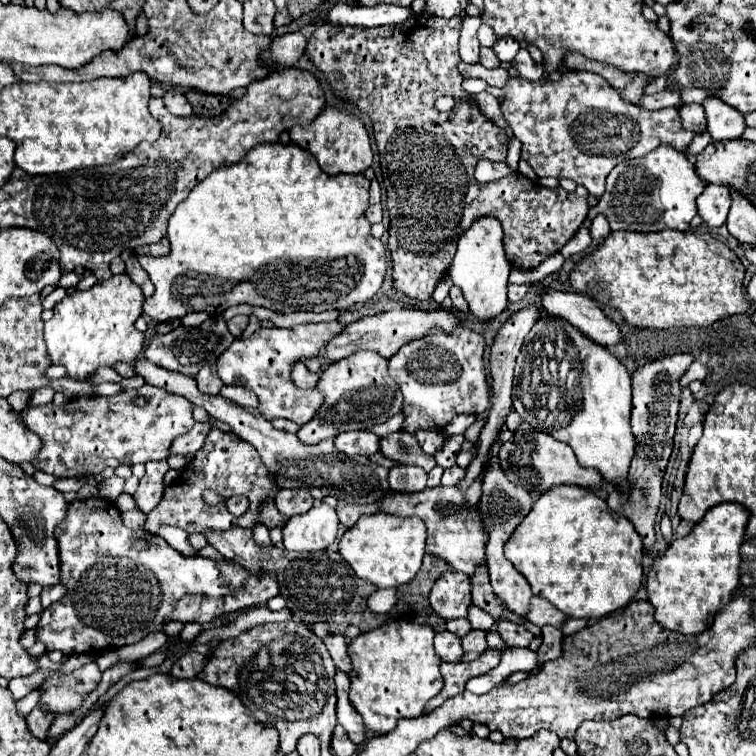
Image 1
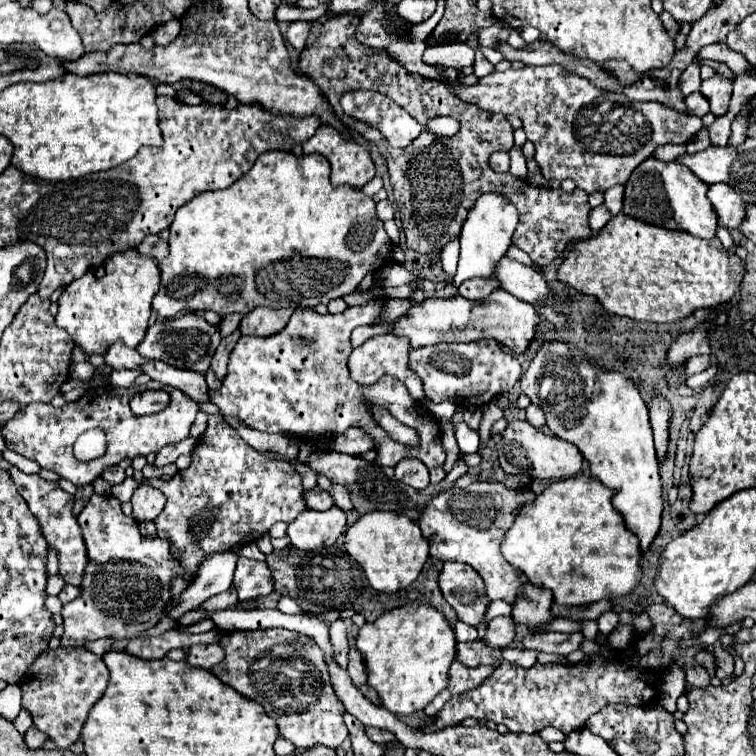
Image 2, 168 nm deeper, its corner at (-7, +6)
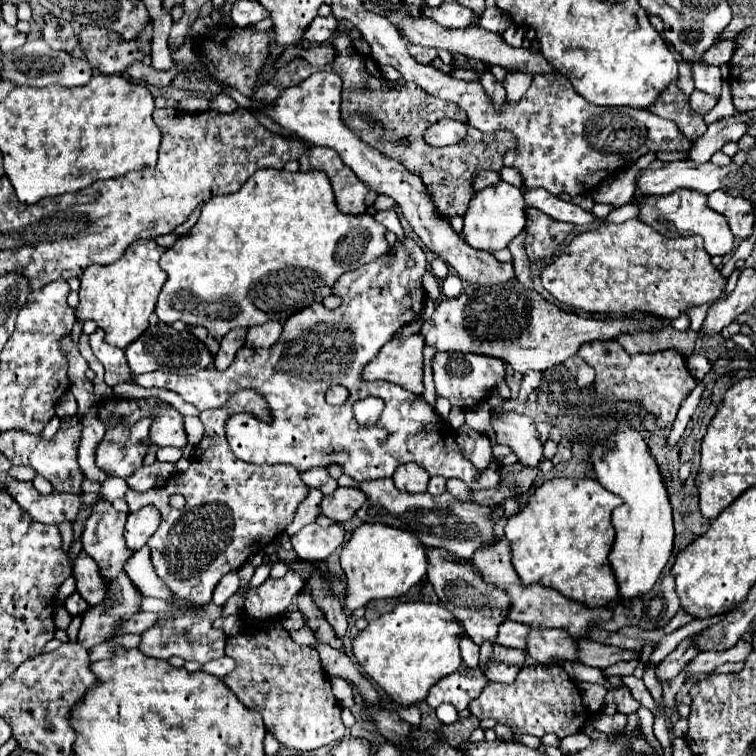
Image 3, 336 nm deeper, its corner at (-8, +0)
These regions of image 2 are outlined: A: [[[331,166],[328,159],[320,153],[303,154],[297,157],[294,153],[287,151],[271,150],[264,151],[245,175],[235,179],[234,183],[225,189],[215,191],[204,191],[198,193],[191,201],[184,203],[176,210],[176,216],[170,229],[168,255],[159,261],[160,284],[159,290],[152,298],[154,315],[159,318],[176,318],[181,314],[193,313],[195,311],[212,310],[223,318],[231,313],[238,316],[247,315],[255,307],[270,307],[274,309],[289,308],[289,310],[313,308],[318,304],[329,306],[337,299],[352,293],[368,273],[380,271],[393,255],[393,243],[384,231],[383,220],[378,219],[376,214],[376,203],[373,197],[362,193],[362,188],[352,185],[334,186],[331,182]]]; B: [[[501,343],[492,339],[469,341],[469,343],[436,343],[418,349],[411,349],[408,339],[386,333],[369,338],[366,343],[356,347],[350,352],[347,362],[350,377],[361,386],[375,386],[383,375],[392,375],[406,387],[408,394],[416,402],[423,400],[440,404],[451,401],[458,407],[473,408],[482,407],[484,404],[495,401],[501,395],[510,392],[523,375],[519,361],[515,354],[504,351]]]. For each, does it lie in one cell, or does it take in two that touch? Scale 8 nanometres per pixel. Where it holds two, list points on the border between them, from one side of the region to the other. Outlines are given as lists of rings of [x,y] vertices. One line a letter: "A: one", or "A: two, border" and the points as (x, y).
A: one
B: two, border (411, 349), (408, 352), (408, 368), (419, 379), (425, 399)

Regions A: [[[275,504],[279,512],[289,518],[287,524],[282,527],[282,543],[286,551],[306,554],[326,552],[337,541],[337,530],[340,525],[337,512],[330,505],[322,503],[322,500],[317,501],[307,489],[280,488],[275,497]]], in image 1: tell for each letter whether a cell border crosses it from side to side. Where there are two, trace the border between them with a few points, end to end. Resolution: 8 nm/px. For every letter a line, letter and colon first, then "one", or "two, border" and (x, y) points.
A: two, border (317, 501), (309, 510), (304, 513), (293, 514), (289, 518)

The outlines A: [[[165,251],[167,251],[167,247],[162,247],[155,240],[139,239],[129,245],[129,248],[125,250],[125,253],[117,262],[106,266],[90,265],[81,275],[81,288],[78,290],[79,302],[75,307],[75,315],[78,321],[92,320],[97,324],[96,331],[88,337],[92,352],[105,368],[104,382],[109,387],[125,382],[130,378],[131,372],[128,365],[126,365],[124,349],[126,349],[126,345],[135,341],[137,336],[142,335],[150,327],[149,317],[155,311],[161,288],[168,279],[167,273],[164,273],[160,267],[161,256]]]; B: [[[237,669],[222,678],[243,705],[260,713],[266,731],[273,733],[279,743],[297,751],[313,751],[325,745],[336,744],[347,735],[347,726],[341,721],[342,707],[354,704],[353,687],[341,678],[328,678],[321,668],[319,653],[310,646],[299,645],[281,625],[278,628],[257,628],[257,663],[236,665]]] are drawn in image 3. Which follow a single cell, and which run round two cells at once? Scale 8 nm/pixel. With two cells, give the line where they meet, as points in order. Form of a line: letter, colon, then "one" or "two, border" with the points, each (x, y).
A: two, border (97, 328), (99, 327), (104, 330), (103, 337), (106, 342), (123, 349)
B: two, border (330, 678), (332, 694), (342, 706)

